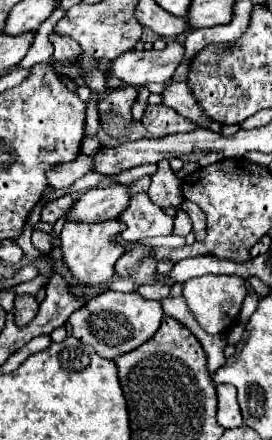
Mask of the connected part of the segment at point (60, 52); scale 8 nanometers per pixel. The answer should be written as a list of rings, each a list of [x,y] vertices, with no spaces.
[[[51,32],[51,34],[49,34],[49,40],[51,40],[53,48],[55,48],[57,60],[61,60],[61,62],[65,62],[65,60],[69,60],[69,58],[75,58],[75,56],[79,56],[79,52],[83,52],[83,50],[79,48],[79,44],[77,44],[71,36],[59,36],[59,34]]]

